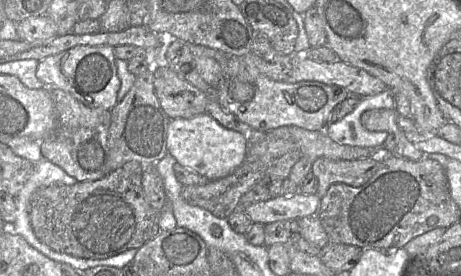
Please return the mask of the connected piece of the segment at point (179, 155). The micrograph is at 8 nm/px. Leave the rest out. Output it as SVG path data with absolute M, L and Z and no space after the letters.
M207 113L189 119L172 119L167 129L167 149L181 166L206 177L209 181L231 175L246 157L247 140L239 132L220 125Z

